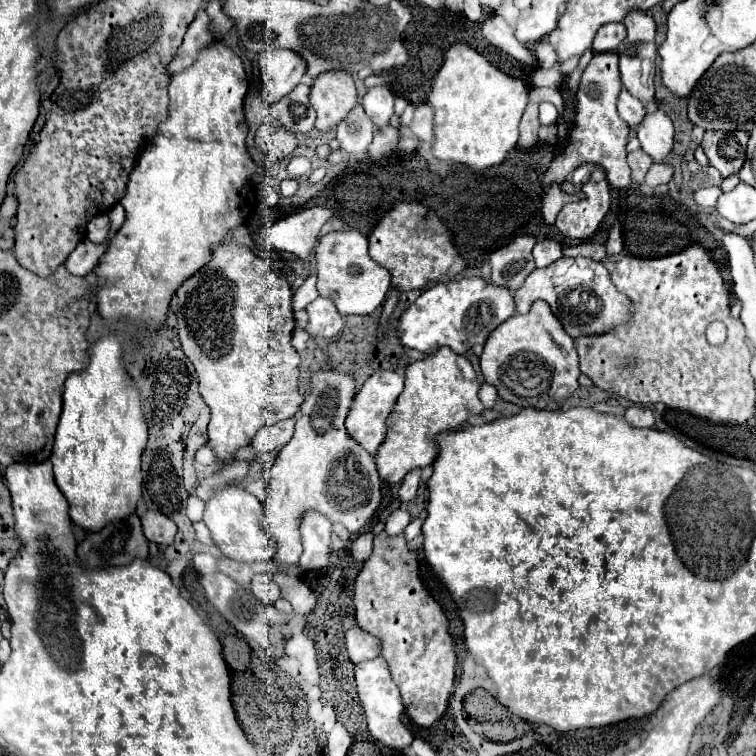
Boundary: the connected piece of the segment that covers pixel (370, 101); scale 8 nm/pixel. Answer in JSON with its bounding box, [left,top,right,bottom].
[360,85,394,127]

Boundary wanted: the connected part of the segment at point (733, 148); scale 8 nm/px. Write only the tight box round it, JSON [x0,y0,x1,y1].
[702,131,746,177]

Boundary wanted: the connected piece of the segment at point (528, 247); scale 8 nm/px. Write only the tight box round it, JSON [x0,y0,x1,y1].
[490,235,536,291]

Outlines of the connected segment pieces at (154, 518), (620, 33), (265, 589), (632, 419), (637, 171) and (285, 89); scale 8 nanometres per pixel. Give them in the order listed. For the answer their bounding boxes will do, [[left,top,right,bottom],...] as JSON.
[[142,511,178,547],[594,23,626,53],[250,573,280,603],[626,407,654,427],[628,149,652,183],[257,51,306,103]]

